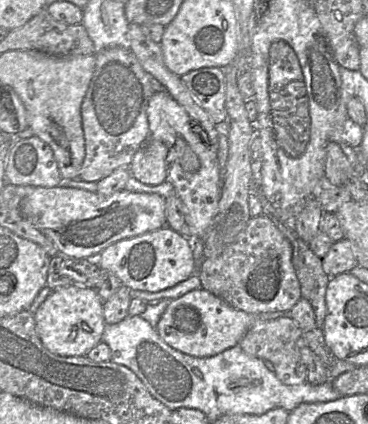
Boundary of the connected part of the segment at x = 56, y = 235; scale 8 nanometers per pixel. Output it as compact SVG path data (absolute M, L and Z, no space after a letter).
M61 186L35 187L20 203L22 215L30 221L56 247L64 257L93 259L108 246L120 240L130 239L166 225L165 199L158 194L133 193L121 190L110 196L76 188Z

